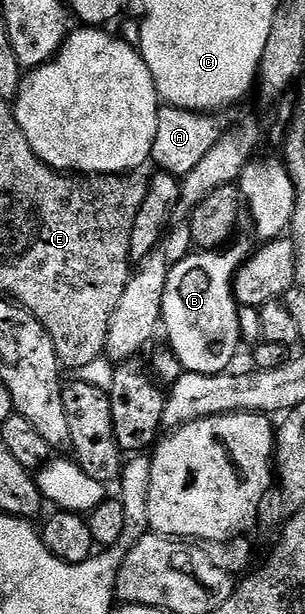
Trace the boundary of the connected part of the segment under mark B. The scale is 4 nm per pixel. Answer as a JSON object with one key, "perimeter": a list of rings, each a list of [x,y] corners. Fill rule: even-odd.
{"perimeter":[[[230,247],[196,250],[168,270],[161,327],[167,330],[170,351],[179,359],[183,371],[222,375],[241,348],[239,307],[233,284],[235,273],[243,264],[245,251]]]}

